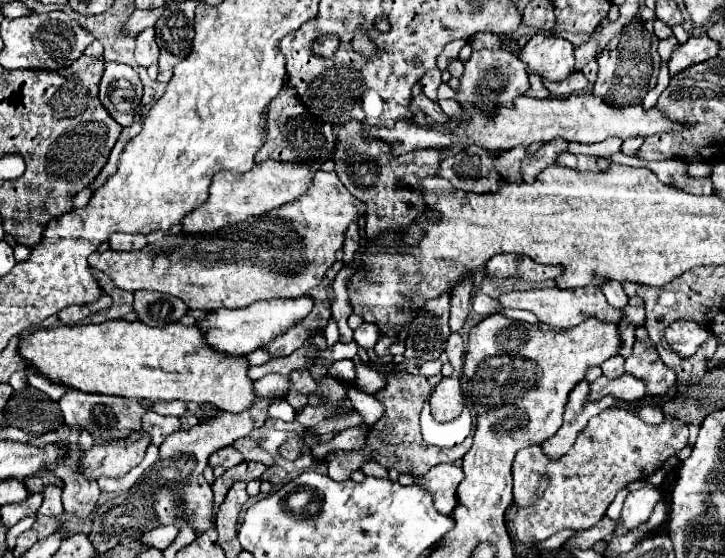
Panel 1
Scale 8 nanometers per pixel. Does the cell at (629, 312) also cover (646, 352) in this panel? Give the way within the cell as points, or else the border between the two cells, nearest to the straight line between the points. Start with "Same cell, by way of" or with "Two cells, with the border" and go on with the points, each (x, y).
Two cells, with the border (626, 358), (628, 358), (631, 355), (631, 352), (633, 351), (634, 343), (636, 342), (636, 331), (639, 330), (640, 327), (645, 327)

